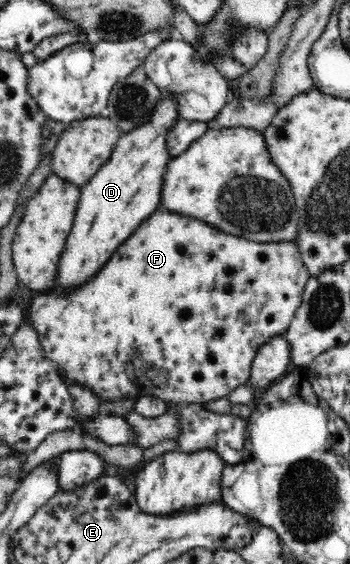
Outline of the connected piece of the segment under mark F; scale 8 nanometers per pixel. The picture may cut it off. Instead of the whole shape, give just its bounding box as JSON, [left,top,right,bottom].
[24,208,310,405]

